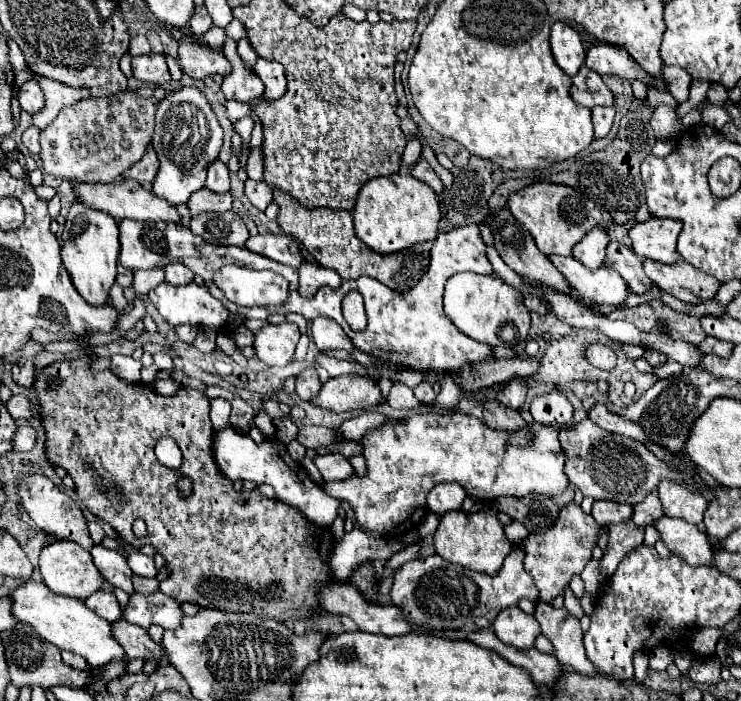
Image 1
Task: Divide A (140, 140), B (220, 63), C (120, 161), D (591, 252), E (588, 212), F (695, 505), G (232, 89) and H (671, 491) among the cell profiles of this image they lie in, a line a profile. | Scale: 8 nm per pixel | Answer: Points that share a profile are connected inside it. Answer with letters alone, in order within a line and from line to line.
A C
B
D
E
F H
G

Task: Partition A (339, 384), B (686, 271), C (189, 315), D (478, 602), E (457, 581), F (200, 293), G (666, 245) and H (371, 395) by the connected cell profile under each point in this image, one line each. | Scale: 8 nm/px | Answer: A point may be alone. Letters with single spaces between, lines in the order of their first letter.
A H
B
C F
D E
G

